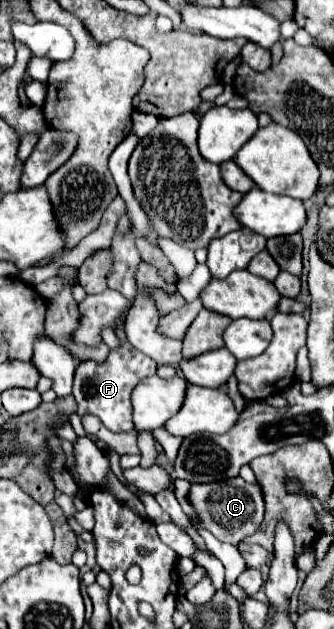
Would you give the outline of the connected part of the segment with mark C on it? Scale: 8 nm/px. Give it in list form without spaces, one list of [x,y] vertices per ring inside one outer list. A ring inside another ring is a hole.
[[[242,477],[216,481],[216,483],[204,483],[204,485],[192,485],[188,499],[196,507],[196,513],[202,525],[216,539],[224,539],[232,545],[238,545],[244,537],[252,535],[264,519],[264,497],[262,497],[260,485],[250,485]]]

